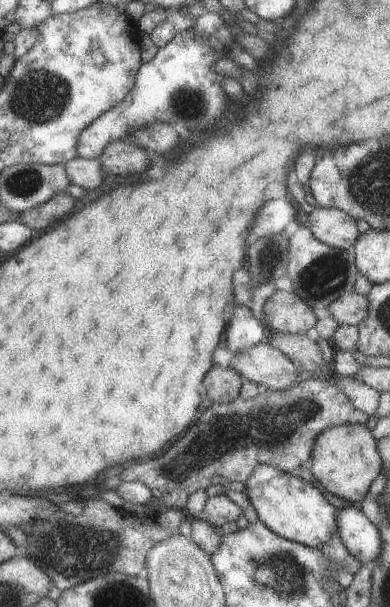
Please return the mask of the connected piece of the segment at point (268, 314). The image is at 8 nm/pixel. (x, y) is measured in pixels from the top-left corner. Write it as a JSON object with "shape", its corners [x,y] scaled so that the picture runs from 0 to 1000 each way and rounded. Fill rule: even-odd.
{"shape":[[[708,478],[679,498],[672,530],[697,545],[800,550],[821,519],[759,483]]]}

